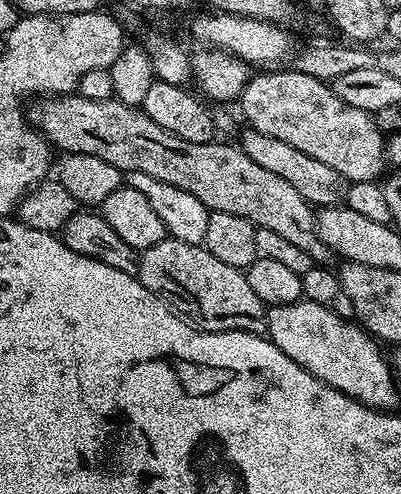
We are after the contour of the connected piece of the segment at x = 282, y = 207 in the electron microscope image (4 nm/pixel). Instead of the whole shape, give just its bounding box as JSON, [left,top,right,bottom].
[28,94,331,266]

